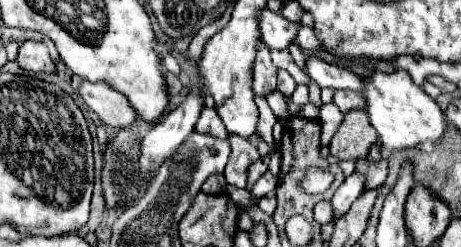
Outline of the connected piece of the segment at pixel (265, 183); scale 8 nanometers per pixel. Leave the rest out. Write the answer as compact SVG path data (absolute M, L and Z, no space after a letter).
M266 170L266 174L264 174L264 176L252 186L252 190L250 190L250 198L252 198L252 202L256 204L256 202L260 200L260 196L266 196L266 194L274 192L276 184L278 184L278 178L276 178L270 170Z

